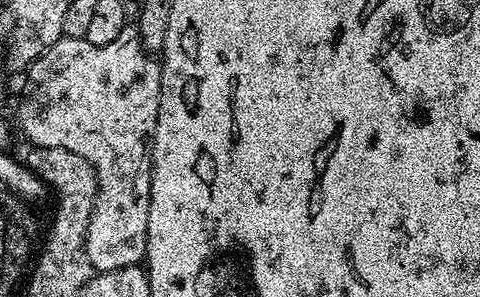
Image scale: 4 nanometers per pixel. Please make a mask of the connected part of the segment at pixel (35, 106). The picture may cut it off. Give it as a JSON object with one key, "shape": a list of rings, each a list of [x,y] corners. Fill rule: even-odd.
{"shape":[[[135,24],[125,25],[122,35],[118,39],[105,45],[95,45],[84,37],[60,37],[58,43],[54,43],[37,57],[26,70],[28,82],[24,85],[24,98],[20,101],[20,129],[29,137],[29,142],[38,147],[62,147],[66,151],[74,151],[74,155],[82,155],[92,164],[96,172],[96,197],[92,201],[92,213],[88,216],[88,230],[84,240],[84,250],[88,261],[96,273],[106,271],[118,271],[122,267],[140,265],[146,258],[146,227],[150,223],[150,179],[152,178],[152,132],[156,129],[158,119],[158,103],[160,102],[160,61],[153,54],[144,50],[140,41],[140,31]]]}

